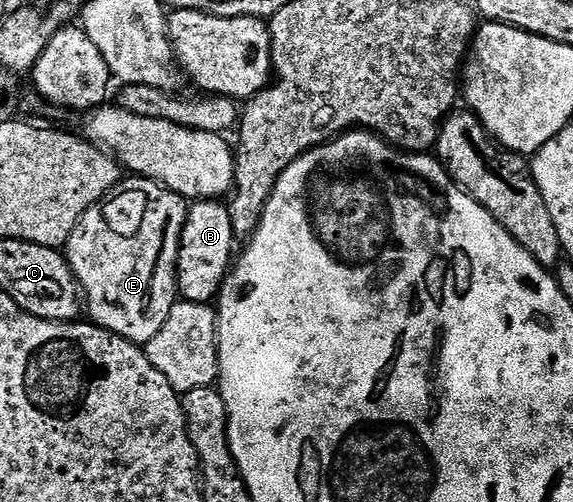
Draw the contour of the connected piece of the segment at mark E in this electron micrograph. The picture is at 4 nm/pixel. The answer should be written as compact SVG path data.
M131 176L119 185L97 206L91 206L69 236L65 257L75 279L79 281L85 310L90 321L103 330L113 332L136 344L146 344L161 332L171 309L177 301L175 265L179 259L179 241L187 222L188 203L179 194L149 178Z

